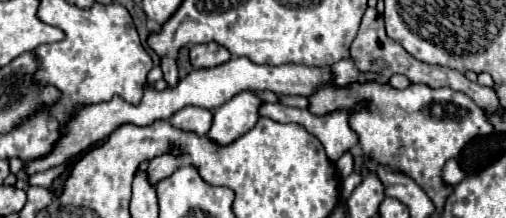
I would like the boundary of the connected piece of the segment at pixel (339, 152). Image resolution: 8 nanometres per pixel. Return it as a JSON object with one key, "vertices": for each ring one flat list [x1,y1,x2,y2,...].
{"vertices":[[262,103,258,113,260,117,268,117,278,123,302,125,324,145,326,155,332,161,354,149,354,145,358,143,358,135,348,127,348,113,330,113,324,117,316,117,308,109,286,107,280,103]]}

